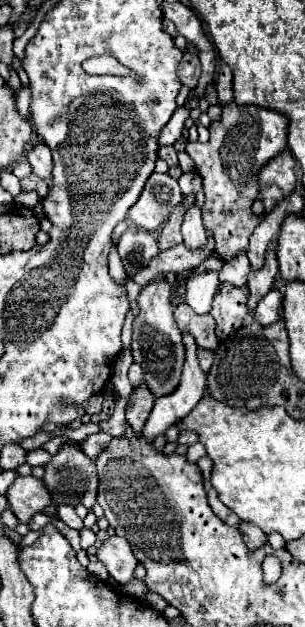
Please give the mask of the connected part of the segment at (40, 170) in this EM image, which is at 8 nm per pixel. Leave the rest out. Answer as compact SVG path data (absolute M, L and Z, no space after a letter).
M46 144L32 146L32 150L28 152L28 162L32 164L32 172L36 176L50 182L50 178L52 178L52 154L50 154L50 148Z

